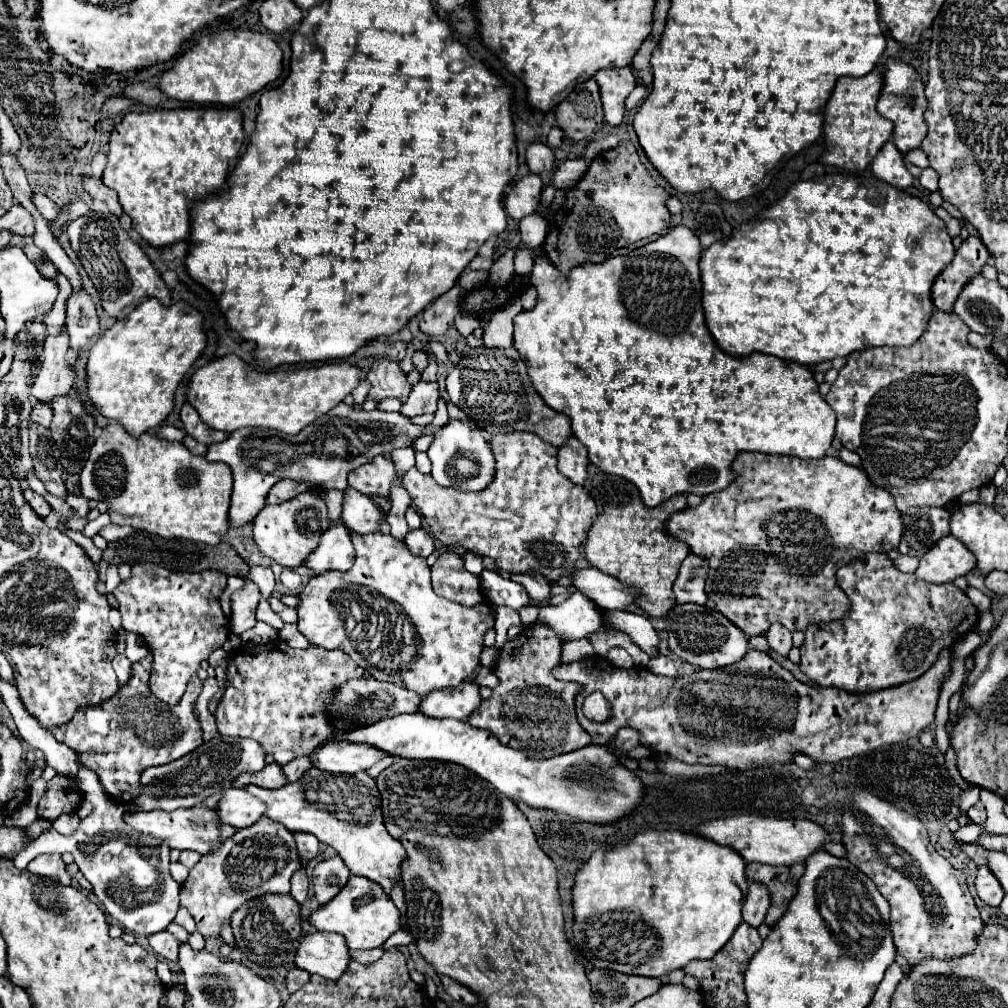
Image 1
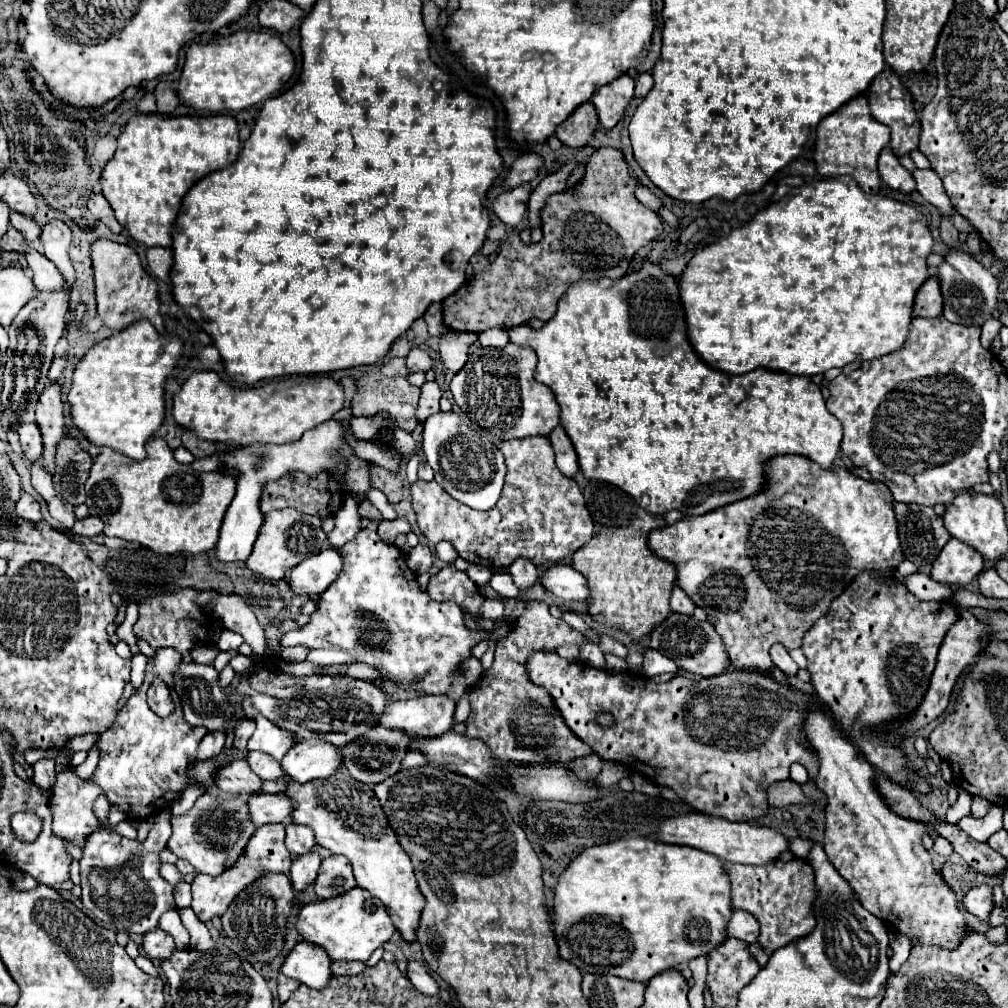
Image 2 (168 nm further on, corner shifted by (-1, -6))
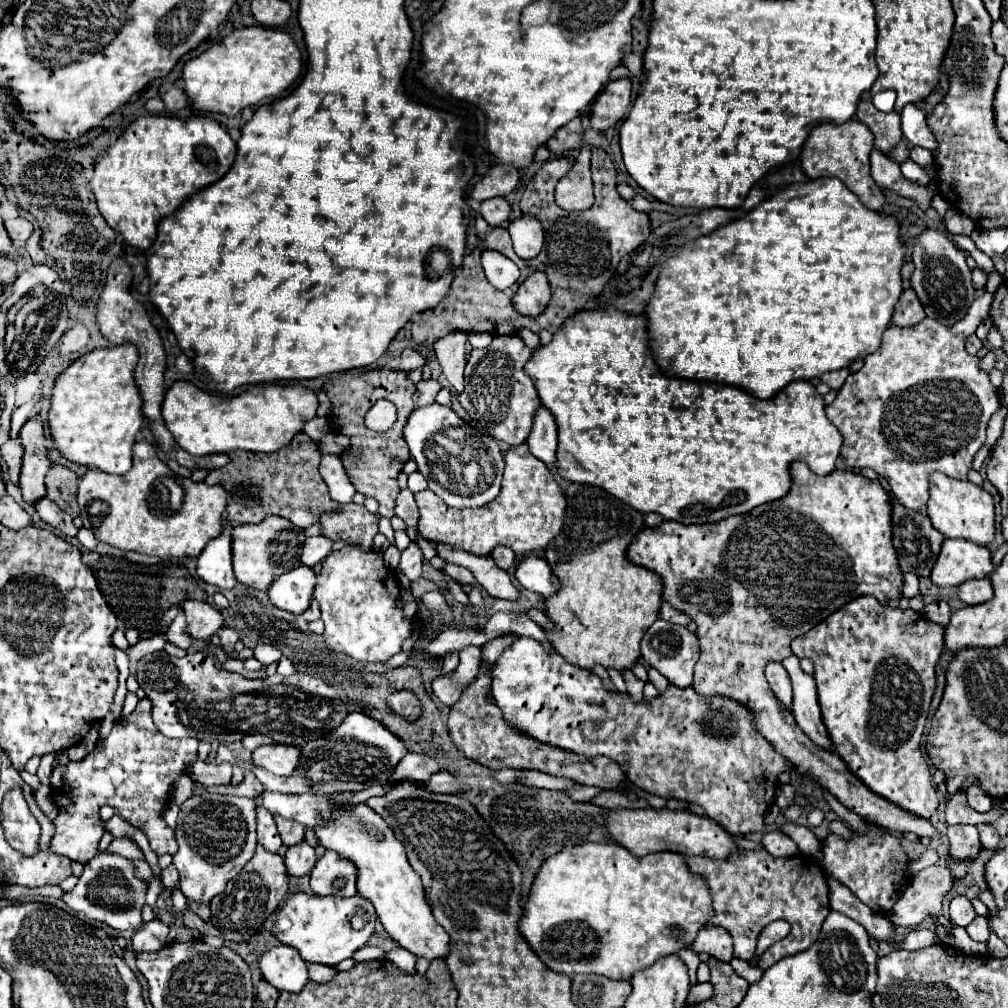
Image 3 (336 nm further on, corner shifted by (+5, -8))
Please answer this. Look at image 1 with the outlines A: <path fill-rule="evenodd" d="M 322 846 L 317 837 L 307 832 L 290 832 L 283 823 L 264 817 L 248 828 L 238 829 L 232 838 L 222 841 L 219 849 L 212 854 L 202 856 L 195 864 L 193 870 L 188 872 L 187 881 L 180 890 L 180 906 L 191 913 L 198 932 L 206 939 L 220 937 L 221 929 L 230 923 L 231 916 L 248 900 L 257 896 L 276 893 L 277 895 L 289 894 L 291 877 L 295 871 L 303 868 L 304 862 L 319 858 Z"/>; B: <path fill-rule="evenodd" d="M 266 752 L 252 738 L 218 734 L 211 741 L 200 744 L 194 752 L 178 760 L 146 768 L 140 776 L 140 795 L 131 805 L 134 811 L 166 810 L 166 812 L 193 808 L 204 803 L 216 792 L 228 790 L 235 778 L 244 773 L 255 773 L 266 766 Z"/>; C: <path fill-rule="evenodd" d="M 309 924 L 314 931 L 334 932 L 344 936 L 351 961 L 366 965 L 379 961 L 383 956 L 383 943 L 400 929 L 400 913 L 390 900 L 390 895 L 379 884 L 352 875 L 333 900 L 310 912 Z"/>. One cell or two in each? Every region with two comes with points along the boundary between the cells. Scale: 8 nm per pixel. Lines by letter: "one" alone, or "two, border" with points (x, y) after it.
A: two, border (292, 833), (298, 856), (303, 863)
B: one
C: two, border (381, 947), (365, 949), (350, 950)

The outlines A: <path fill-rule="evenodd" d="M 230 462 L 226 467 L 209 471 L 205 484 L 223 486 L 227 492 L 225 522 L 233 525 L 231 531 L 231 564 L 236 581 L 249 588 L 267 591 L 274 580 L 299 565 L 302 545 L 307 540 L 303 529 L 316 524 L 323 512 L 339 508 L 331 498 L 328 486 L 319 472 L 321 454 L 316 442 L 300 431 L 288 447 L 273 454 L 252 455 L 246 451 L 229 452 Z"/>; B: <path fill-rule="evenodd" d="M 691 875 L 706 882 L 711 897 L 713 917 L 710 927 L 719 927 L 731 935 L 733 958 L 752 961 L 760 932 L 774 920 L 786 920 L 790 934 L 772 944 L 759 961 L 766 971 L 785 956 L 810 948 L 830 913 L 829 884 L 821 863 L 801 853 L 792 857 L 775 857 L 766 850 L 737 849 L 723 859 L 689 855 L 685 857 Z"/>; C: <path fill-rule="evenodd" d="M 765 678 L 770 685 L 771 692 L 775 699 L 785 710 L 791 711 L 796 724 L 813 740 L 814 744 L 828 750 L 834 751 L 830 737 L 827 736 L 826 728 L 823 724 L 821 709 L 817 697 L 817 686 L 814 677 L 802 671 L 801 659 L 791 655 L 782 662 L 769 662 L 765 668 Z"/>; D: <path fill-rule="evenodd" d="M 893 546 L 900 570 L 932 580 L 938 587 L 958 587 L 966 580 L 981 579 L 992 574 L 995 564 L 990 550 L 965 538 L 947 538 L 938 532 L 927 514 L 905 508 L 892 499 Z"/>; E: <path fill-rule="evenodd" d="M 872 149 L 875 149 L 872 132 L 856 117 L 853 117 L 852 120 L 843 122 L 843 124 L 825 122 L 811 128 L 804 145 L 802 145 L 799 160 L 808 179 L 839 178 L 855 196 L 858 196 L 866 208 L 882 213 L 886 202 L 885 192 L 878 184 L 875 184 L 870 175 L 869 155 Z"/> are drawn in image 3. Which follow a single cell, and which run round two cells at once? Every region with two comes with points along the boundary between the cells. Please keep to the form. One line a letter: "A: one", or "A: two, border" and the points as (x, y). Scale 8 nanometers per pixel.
A: two, border (233, 526), (242, 523), (257, 523), (268, 515), (277, 514), (285, 517), (302, 529)
B: one
C: two, border (781, 662), (789, 678), (792, 690), (791, 710)
D: two, border (945, 539), (941, 543), (929, 577)
E: one

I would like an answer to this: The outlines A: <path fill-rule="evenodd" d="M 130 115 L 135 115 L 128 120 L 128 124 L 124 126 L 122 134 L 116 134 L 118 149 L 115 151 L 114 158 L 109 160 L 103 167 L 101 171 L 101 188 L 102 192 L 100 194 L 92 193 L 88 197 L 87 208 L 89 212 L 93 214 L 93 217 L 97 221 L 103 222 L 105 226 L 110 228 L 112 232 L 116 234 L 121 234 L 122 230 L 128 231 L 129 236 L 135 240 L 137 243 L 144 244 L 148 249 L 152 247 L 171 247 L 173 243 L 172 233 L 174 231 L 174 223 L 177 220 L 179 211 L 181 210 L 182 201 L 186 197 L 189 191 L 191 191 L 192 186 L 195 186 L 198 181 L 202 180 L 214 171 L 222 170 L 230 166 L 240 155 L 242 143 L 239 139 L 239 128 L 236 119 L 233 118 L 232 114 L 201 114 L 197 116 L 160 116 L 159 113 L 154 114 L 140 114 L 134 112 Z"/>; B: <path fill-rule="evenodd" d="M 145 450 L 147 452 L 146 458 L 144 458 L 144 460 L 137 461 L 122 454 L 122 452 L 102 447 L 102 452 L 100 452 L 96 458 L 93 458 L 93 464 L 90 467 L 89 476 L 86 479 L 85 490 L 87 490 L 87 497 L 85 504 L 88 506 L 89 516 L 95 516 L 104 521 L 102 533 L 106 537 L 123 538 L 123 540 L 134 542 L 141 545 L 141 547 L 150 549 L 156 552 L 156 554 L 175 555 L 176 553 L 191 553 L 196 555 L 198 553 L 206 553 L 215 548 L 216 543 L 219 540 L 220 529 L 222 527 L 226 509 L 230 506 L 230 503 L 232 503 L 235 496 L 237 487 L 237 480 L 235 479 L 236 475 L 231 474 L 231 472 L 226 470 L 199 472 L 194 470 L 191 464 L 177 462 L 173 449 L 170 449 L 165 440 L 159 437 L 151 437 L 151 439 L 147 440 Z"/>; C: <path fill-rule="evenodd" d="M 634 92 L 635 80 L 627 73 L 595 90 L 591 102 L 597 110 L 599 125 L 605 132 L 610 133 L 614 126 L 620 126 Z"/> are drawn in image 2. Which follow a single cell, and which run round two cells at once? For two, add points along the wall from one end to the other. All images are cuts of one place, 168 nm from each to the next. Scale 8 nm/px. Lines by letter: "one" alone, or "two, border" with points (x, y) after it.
A: two, border (100, 193), (108, 202), (115, 218), (123, 228)
B: one
C: one

